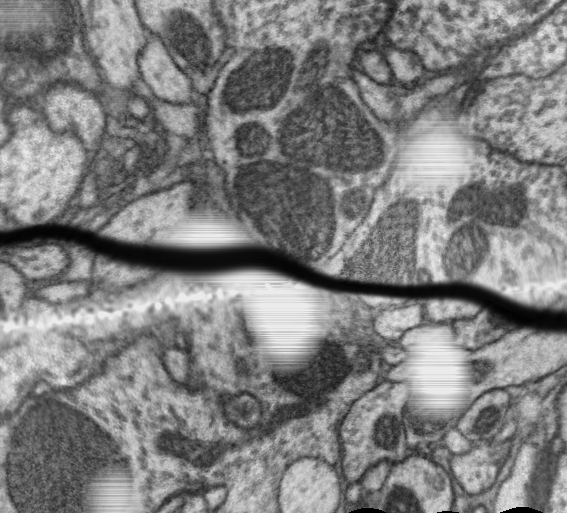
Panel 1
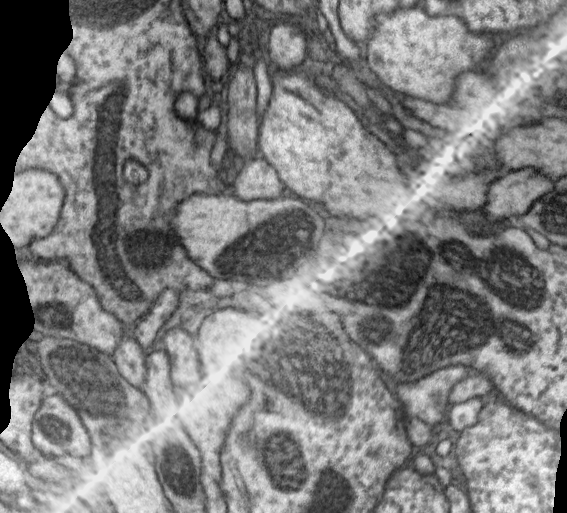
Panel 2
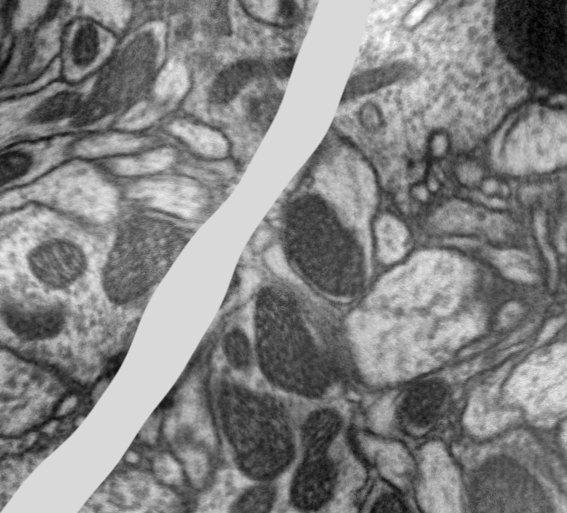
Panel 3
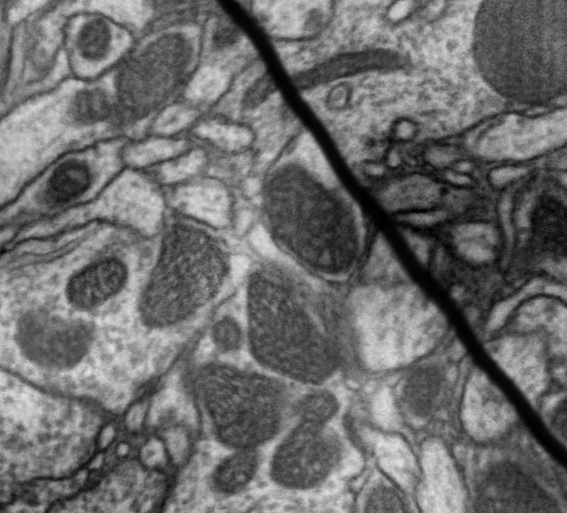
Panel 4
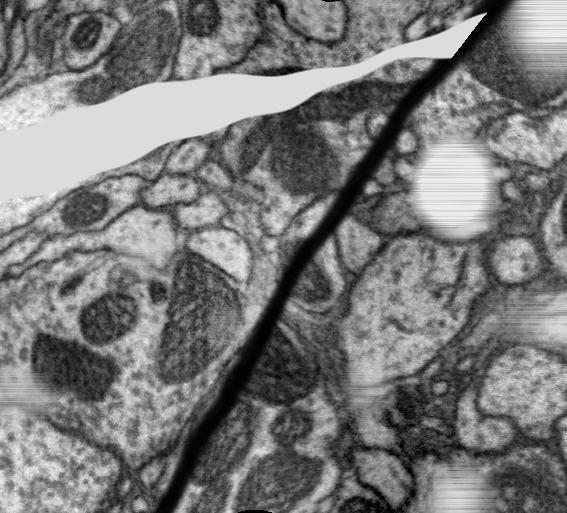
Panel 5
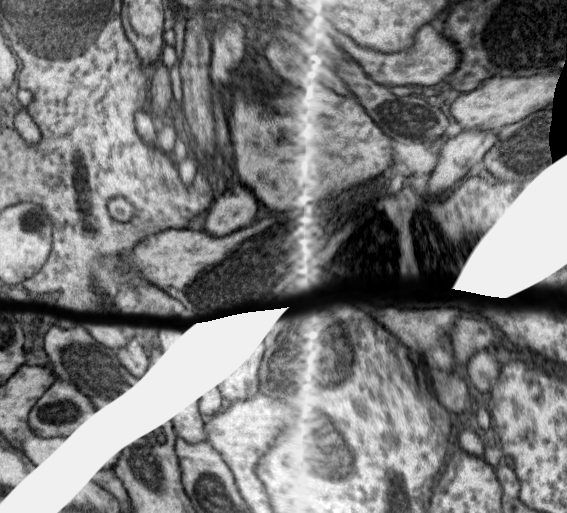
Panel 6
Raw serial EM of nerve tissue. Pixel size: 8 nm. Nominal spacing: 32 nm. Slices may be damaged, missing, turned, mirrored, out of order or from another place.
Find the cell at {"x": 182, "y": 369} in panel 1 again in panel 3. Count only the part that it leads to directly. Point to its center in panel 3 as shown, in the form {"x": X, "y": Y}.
{"x": 440, "y": 145}

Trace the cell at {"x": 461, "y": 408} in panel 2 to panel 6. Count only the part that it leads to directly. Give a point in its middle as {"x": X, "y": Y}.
{"x": 482, "y": 372}

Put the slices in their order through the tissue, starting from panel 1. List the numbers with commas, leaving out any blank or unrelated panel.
1, 5, 2, 4, 3, 6

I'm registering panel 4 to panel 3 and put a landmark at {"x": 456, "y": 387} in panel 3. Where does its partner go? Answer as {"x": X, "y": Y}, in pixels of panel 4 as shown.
{"x": 450, "y": 370}

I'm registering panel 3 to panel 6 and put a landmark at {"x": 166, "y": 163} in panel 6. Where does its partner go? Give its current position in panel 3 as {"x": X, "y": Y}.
{"x": 423, "y": 167}

